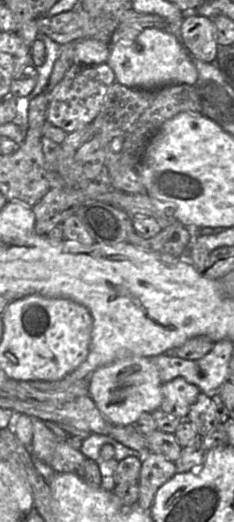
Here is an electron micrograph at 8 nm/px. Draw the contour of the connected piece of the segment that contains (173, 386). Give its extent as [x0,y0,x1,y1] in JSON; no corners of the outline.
[160,377,201,420]

